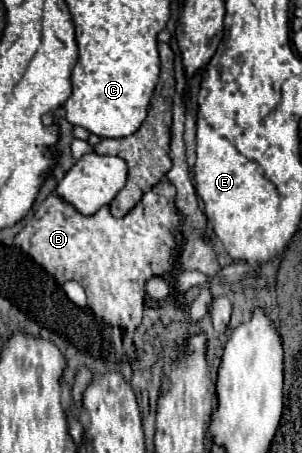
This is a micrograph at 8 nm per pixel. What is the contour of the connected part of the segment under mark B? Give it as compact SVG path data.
M164 177L152 191L144 193L142 201L122 219L112 217L108 207L102 207L98 213L84 217L72 205L62 201L58 195L50 195L36 209L30 223L16 235L16 243L28 253L38 265L42 265L60 285L68 279L78 281L88 295L88 307L96 317L104 319L110 325L118 325L123 330L123 348L130 361L136 359L136 347L133 342L136 329L142 323L146 281L152 277L166 277L174 271L176 263L176 231L184 217L176 209L176 187Z

